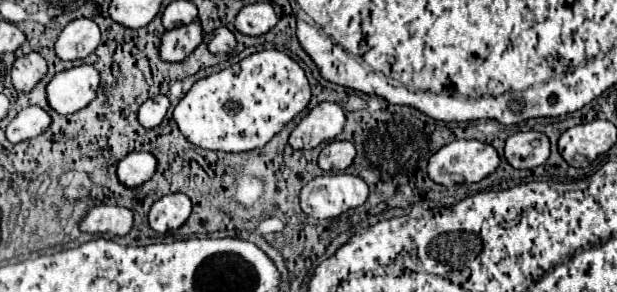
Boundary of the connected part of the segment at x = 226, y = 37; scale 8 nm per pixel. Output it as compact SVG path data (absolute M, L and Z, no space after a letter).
M226 27L214 29L212 39L208 43L210 53L230 53L234 47L236 47L236 39L230 29L226 29Z

